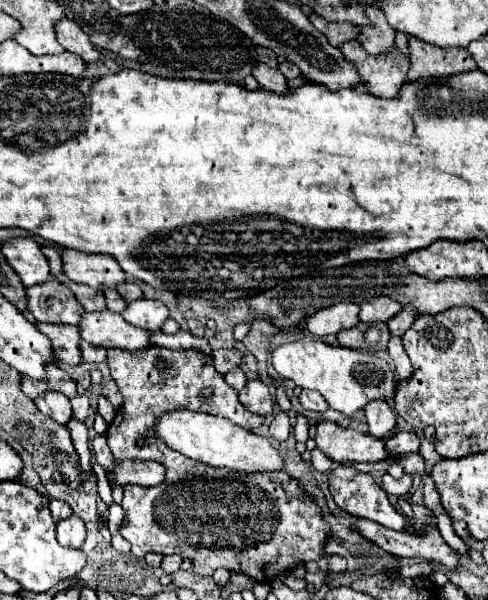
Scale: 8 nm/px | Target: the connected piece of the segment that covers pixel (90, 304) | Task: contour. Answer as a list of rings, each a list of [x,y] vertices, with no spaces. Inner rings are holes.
[[[64,274],[58,276],[55,280],[67,286],[86,311],[93,312],[107,309],[106,300],[101,291],[68,280]]]

